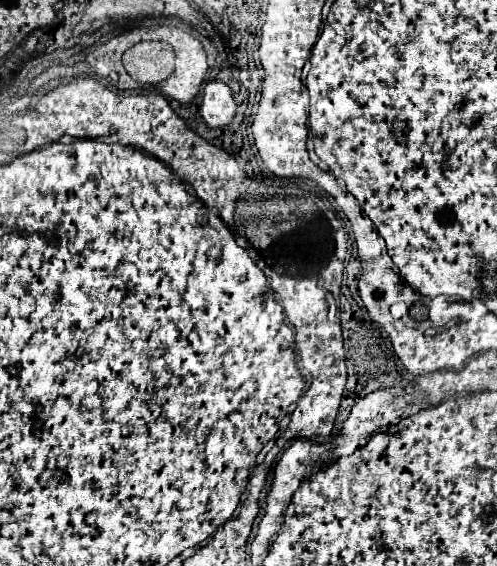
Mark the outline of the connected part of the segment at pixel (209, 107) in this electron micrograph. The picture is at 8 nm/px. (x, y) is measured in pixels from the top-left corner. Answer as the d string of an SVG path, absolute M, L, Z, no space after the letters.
M219 80L207 82L203 88L201 116L211 128L221 128L233 120L237 110L237 102L231 94L231 88Z

